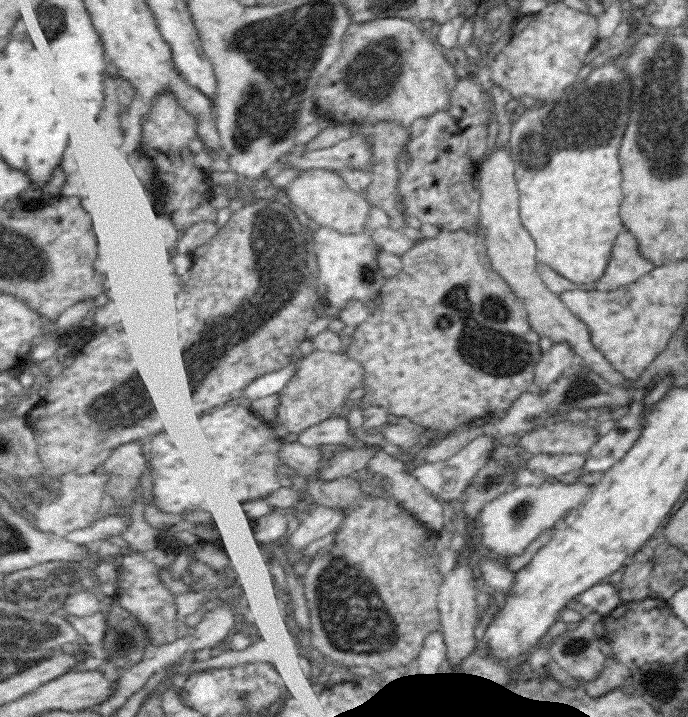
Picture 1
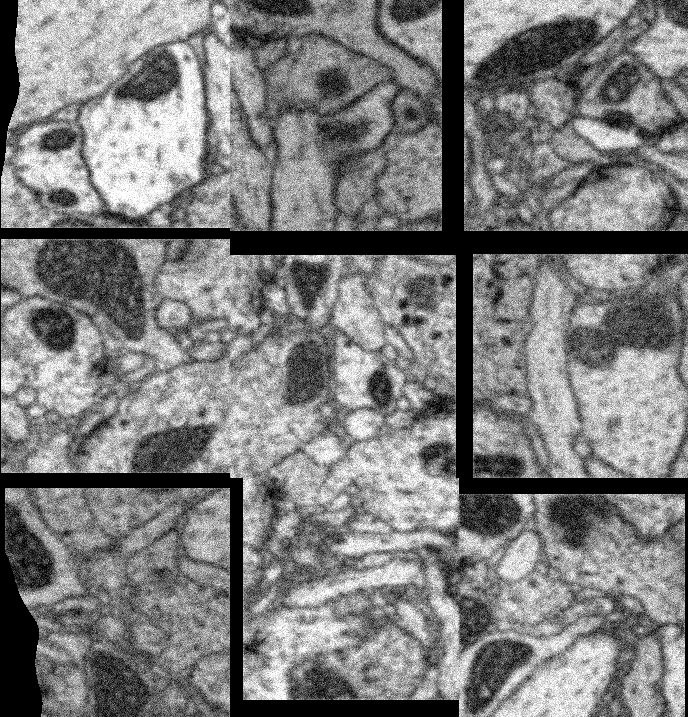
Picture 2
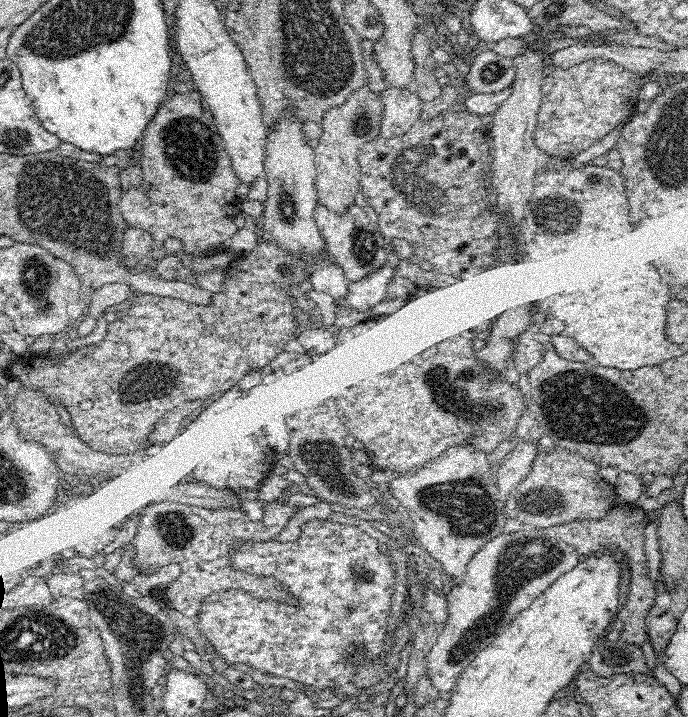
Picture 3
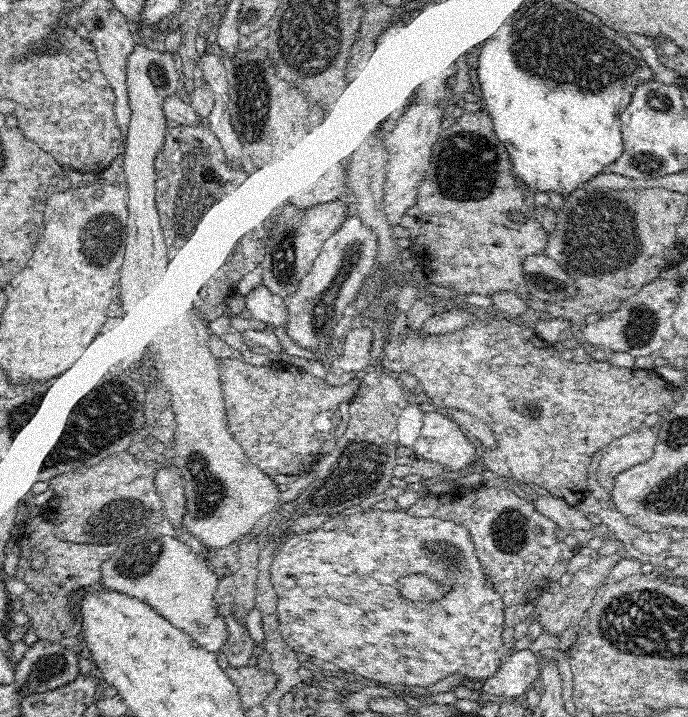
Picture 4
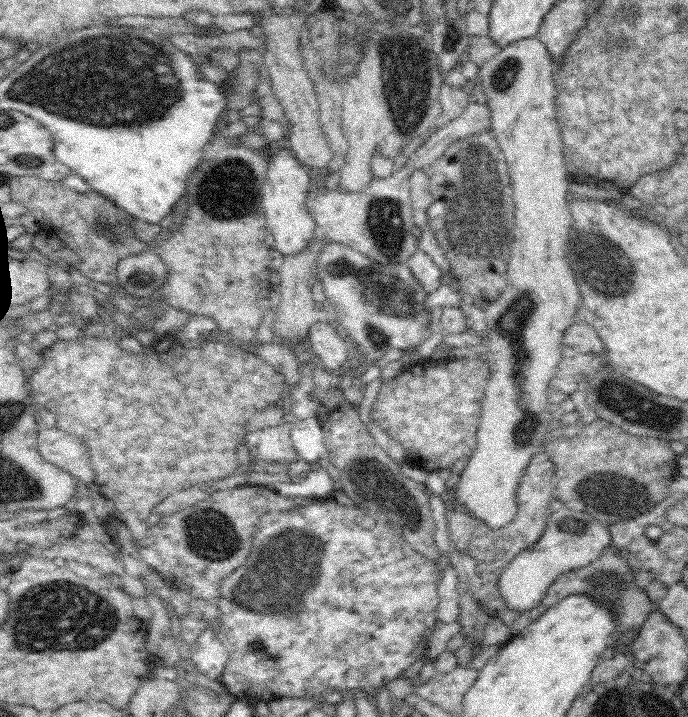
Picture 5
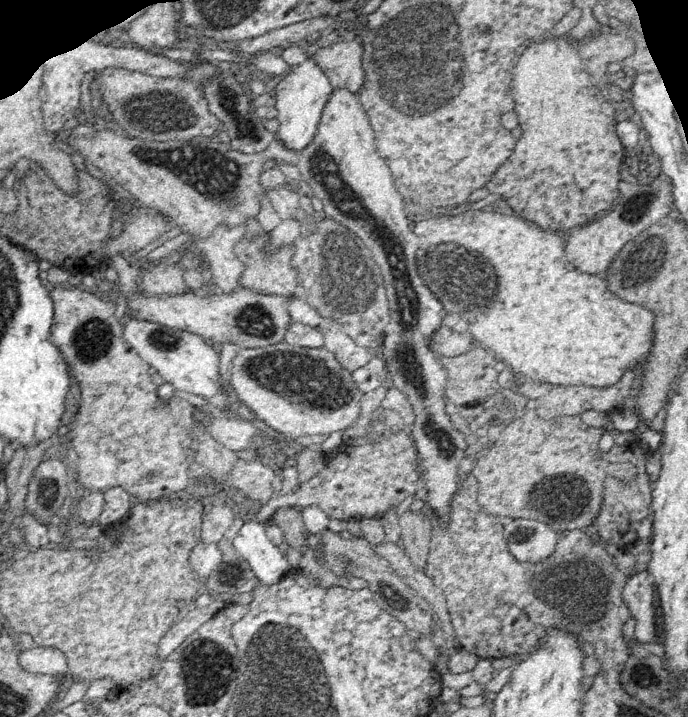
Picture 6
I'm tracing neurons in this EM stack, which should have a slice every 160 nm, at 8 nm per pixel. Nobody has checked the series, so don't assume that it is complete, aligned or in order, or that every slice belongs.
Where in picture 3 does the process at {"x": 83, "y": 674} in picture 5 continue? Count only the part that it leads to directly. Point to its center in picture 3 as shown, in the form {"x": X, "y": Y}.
{"x": 57, "y": 642}

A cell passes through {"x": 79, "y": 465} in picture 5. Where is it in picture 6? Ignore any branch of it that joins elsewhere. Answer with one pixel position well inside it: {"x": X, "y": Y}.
{"x": 38, "y": 660}

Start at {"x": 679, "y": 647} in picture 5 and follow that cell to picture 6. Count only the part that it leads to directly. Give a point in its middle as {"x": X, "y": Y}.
{"x": 639, "y": 592}

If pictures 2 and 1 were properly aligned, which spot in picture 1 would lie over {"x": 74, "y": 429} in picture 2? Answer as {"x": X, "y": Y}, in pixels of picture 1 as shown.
{"x": 14, "y": 401}

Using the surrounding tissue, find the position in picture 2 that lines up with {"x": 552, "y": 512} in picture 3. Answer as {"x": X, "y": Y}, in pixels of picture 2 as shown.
{"x": 542, "y": 614}

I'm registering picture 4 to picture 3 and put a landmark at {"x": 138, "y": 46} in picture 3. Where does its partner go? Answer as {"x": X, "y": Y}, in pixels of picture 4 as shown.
{"x": 516, "y": 63}

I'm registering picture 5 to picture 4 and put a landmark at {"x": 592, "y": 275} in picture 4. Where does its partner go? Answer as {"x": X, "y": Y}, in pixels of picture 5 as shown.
{"x": 113, "y": 254}

